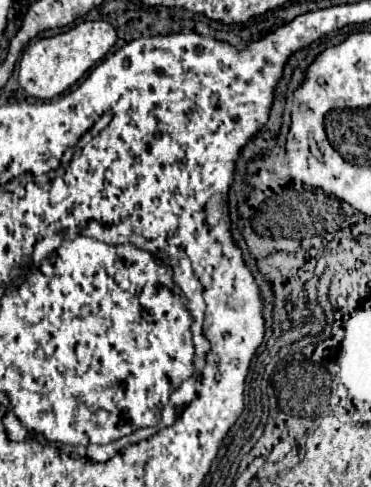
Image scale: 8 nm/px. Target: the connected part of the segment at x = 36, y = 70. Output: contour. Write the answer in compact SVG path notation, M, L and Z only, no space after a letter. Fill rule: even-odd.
M86 20L66 32L60 32L56 36L40 38L32 42L20 60L20 86L34 98L50 100L64 90L68 90L72 84L76 84L84 72L100 62L104 54L116 44L116 30L102 20Z

